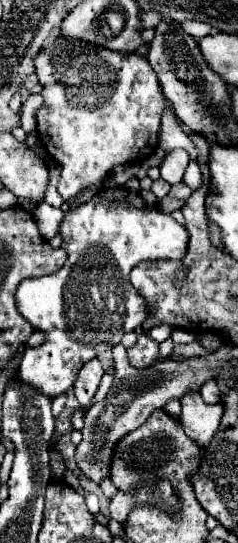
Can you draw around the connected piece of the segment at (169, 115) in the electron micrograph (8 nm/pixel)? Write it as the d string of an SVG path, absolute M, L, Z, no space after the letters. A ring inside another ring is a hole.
M169 103L165 107L165 113L163 113L163 119L161 119L161 131L159 131L159 147L163 151L169 151L169 149L185 149L191 159L195 159L195 147L191 145L189 137L187 137L187 131L179 125L177 117L173 115L173 111L169 109Z

